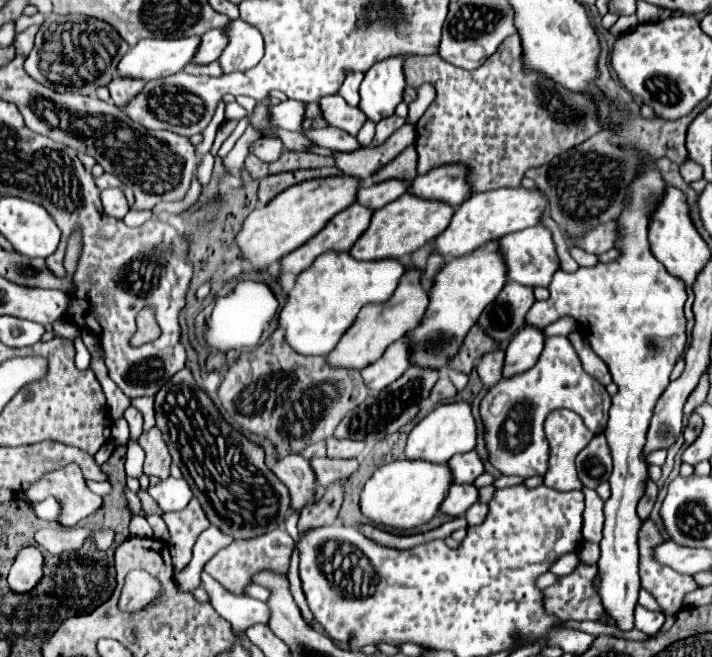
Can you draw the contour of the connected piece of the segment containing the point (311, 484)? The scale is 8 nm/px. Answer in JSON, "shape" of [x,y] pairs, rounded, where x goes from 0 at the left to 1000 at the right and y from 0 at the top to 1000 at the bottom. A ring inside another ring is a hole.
{"shape":[[[407,691],[404,697],[390,700],[382,718],[407,749],[407,779],[424,776],[433,761],[441,758],[444,725],[435,703],[421,691]]]}

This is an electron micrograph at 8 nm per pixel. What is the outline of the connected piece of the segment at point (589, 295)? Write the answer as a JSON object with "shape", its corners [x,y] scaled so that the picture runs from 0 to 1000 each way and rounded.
{"shape":[[[913,253],[885,283],[885,301],[868,332],[871,365],[865,377],[874,381],[871,393],[831,408],[815,408],[806,417],[781,411],[770,435],[772,454],[753,460],[739,478],[742,496],[767,499],[781,490],[787,478],[803,481],[812,490],[815,508],[826,518],[831,533],[854,554],[860,578],[868,584],[868,600],[860,606],[857,639],[848,654],[860,685],[861,715],[857,721],[860,755],[848,767],[851,798],[843,825],[846,846],[843,865],[843,910],[851,932],[868,956],[888,959],[888,932],[896,916],[899,877],[896,877],[896,807],[902,801],[893,782],[893,767],[904,752],[904,703],[899,700],[907,658],[913,648],[921,606],[941,581],[941,566],[963,530],[963,435],[955,423],[938,417],[919,393],[910,371],[910,329],[933,292],[927,262]]]}

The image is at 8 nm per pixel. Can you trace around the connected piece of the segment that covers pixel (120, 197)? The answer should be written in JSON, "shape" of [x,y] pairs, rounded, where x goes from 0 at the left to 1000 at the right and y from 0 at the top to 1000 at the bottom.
{"shape":[[[149,286],[143,292],[143,311],[146,311],[146,323],[160,332],[174,332],[180,323],[177,298],[169,286]]]}

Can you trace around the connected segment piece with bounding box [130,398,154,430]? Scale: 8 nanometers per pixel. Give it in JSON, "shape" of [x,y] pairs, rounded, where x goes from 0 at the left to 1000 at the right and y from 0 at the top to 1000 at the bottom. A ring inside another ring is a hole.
{"shape":[[[188,606],[183,615],[202,630],[202,654],[211,654],[216,648],[216,606]]]}

